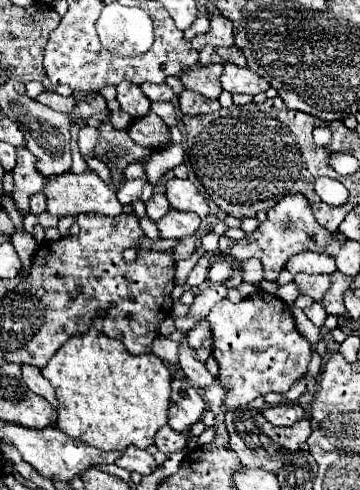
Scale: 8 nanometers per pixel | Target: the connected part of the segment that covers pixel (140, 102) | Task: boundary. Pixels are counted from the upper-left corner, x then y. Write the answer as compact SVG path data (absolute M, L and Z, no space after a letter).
M122 81L116 89L118 89L118 103L120 103L122 111L132 115L134 119L144 117L150 111L150 99L142 93L142 89L138 85L130 85L130 83Z

